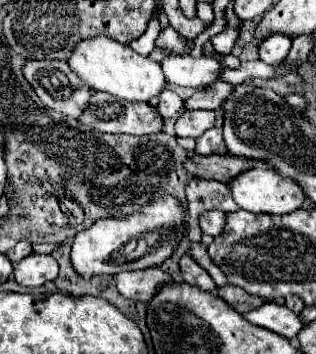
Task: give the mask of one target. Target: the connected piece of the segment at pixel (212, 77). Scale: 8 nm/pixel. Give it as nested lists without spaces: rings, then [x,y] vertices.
[[[167,56],[161,62],[161,70],[169,84],[191,88],[207,88],[209,84],[217,82],[221,68],[221,64],[207,56]]]

